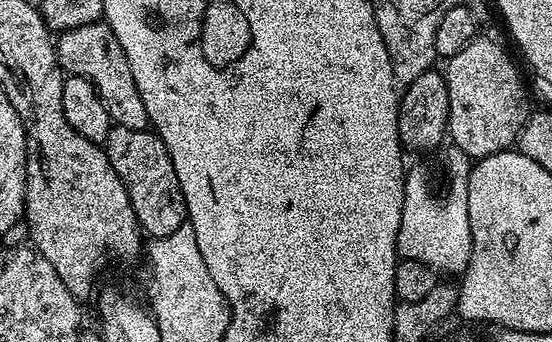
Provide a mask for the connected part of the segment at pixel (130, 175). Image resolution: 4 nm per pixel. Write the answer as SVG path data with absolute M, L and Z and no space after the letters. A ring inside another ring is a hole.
M113 125L104 144L113 159L113 166L123 187L127 187L131 207L142 230L150 238L171 235L171 231L179 231L179 227L187 221L185 196L179 187L179 179L175 175L175 167L171 163L171 155L163 139L149 129Z

